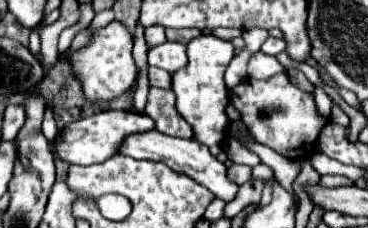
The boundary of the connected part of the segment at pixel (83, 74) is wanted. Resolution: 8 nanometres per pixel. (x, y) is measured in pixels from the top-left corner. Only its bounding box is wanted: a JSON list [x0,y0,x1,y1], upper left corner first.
[59,21,137,103]

